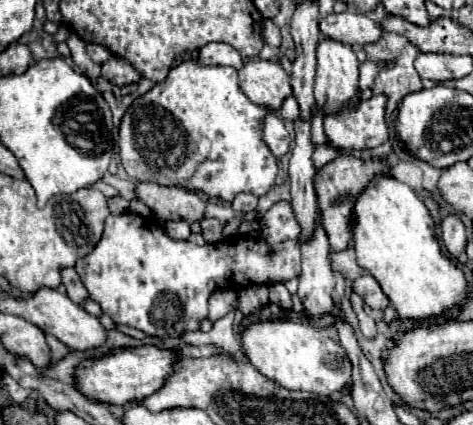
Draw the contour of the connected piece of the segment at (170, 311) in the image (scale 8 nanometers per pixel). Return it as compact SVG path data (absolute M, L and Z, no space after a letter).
M277 202L263 214L263 232L255 238L239 236L239 242L221 240L215 244L191 244L187 240L171 240L165 230L139 214L109 214L105 220L105 232L93 252L81 258L75 266L83 280L89 298L99 302L103 312L109 314L117 324L127 324L143 330L149 336L179 336L187 330L199 330L203 318L207 318L207 300L215 290L221 288L247 288L249 284L277 284L287 282L301 272L299 258L299 236L301 226L293 214L291 202Z

